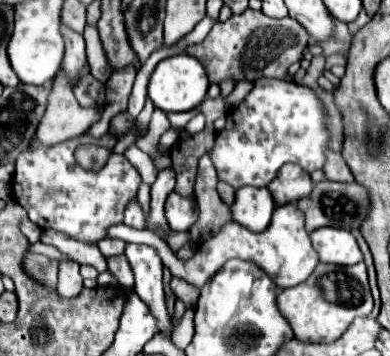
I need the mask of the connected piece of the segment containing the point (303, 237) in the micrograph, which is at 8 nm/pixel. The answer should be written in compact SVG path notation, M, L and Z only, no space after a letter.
M284 204L284 206L274 208L270 226L264 232L258 232L258 234L246 230L244 226L240 226L236 222L228 222L226 226L222 226L222 230L216 236L212 236L206 242L198 244L196 254L190 260L176 258L176 254L158 236L154 236L154 232L150 232L150 230L134 230L126 224L116 224L116 226L108 228L106 238L122 238L126 242L138 242L138 244L154 246L158 250L164 266L172 272L172 276L184 278L186 282L190 282L198 288L210 276L214 276L224 266L224 262L228 262L230 258L240 258L240 260L254 262L256 266L260 266L274 280L274 284L278 288L290 288L290 286L302 284L310 276L310 272L314 272L314 268L318 264L318 254L314 252L314 248L310 244L310 238L308 238L308 232L304 230L304 214L296 208L296 204Z

